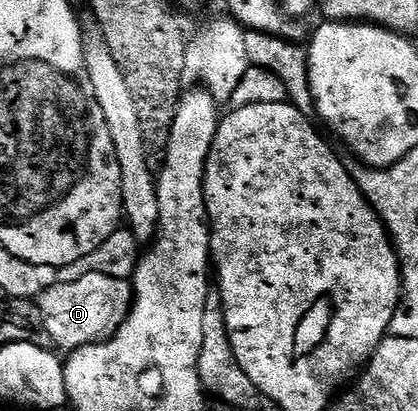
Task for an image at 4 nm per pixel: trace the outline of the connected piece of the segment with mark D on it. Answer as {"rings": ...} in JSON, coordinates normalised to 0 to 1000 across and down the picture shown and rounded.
{"rings":[[[213,664],[172,689],[122,693],[89,723],[86,740],[100,762],[108,818],[122,820],[141,839],[141,852],[175,854],[261,825],[311,764],[321,706],[309,681],[289,684],[268,669]]]}

